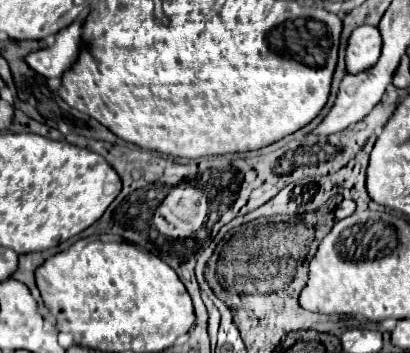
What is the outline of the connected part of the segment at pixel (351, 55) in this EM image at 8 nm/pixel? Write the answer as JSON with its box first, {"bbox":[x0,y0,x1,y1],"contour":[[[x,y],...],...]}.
{"bbox":[346,25,382,73],"contour":[[[362,25],[354,29],[354,33],[348,39],[348,49],[346,49],[346,71],[360,73],[372,67],[380,57],[380,49],[382,49],[382,41],[380,41],[378,27]]]}

